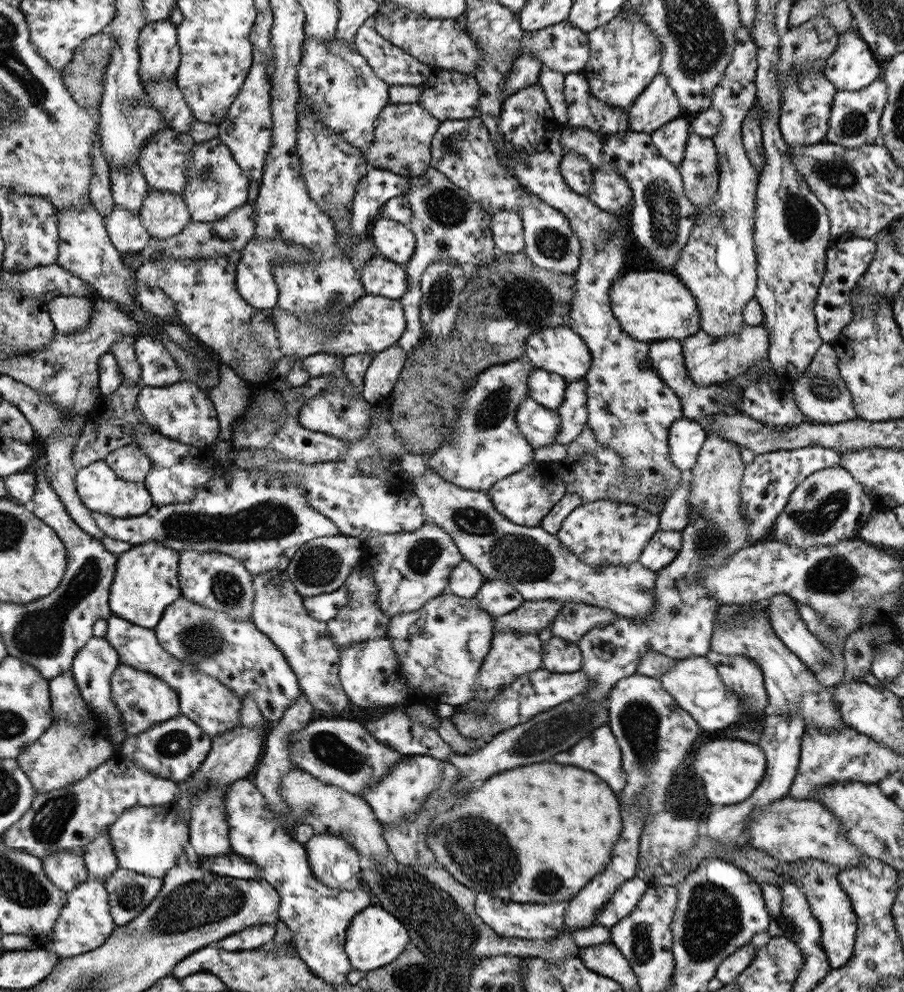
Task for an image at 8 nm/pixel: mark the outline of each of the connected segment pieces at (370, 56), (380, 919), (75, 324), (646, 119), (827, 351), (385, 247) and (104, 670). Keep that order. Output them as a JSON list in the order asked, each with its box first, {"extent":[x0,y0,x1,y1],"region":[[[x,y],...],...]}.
[{"extent":[355,19,432,86],"region":[[[366,19],[357,30],[355,50],[360,52],[373,71],[387,85],[421,86],[432,74],[432,68],[415,56],[385,40],[376,30],[376,21]]]},{"extent":[345,905,412,973],"region":[[[380,905],[367,906],[355,914],[346,929],[345,942],[345,953],[353,968],[367,973],[396,960],[412,944],[402,924]]]},{"extent":[44,296,92,334],"region":[[[48,296],[44,304],[57,334],[79,332],[92,317],[92,303],[84,296]]]},{"extent":[627,73,683,134],"region":[[[658,73],[627,110],[632,131],[652,134],[663,124],[683,115],[674,89],[665,74]]]},{"extent":[791,343,857,424],"region":[[[822,343],[816,351],[806,372],[798,377],[798,381],[791,386],[794,392],[795,403],[806,416],[808,422],[822,424],[844,423],[857,418],[857,412],[851,397],[839,374],[837,349],[834,343]]]},{"extent":[369,217,416,265],"region":[[[381,217],[372,222],[369,231],[373,233],[378,254],[391,262],[403,265],[414,256],[416,237],[406,225]]]},{"extent":[69,636,126,747],"region":[[[94,636],[77,652],[76,658],[73,660],[73,666],[69,670],[70,672],[73,672],[73,676],[76,677],[77,684],[80,685],[81,696],[84,697],[89,708],[96,712],[97,715],[110,716],[110,718],[112,718],[111,722],[109,722],[111,727],[111,736],[109,740],[116,747],[122,745],[126,739],[124,721],[122,721],[122,715],[120,715],[119,710],[117,709],[116,701],[113,700],[112,691],[112,676],[114,676],[114,672],[116,672],[117,666],[120,664],[121,659],[117,649],[115,649],[105,637]]]}]

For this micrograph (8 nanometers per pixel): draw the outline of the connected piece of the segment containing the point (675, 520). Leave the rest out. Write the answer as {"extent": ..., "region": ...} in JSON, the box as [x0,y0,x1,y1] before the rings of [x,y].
{"extent":[659,469,693,530],"region":[[[691,469],[681,471],[681,479],[678,488],[665,500],[663,509],[659,516],[660,530],[669,527],[677,527],[682,530],[690,524],[689,496],[691,491],[691,480],[693,472]]]}

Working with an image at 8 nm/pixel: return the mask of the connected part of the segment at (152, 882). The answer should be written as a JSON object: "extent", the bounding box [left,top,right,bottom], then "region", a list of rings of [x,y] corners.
{"extent":[104,867,164,926],"region":[[[121,867],[104,880],[109,891],[114,923],[119,926],[136,919],[158,896],[164,880],[123,870]]]}

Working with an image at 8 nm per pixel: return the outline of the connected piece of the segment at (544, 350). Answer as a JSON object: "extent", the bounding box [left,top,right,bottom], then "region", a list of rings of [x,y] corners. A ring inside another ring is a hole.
{"extent":[525,326,591,382],"region":[[[568,326],[545,328],[534,331],[526,341],[525,358],[528,358],[535,368],[552,372],[566,382],[578,382],[585,380],[590,372],[591,354],[582,337]]]}

